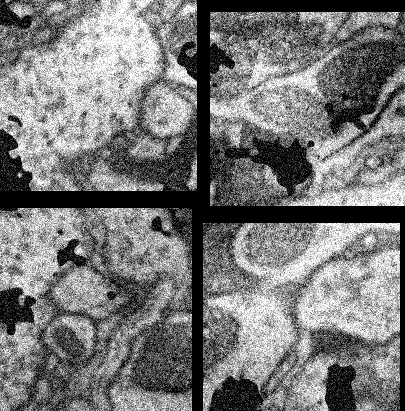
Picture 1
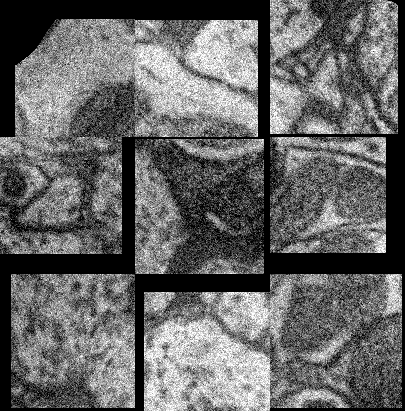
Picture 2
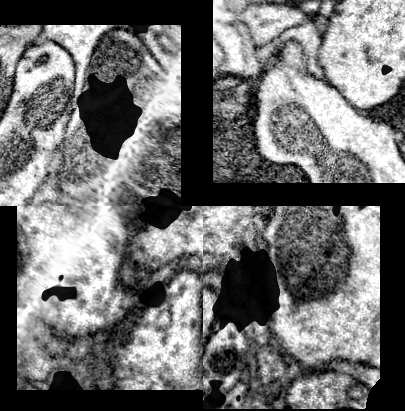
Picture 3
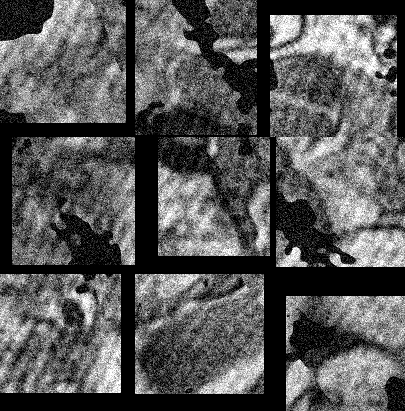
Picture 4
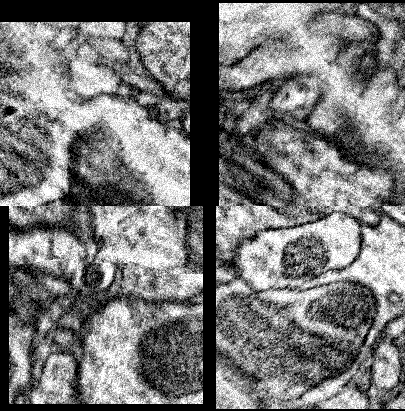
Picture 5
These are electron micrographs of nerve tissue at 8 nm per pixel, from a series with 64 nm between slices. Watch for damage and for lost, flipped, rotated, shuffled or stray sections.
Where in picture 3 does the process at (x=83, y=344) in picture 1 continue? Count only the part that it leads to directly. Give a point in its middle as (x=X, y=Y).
(x=220, y=366)

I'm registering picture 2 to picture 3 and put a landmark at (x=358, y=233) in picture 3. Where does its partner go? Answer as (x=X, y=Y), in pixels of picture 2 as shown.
(x=118, y=68)

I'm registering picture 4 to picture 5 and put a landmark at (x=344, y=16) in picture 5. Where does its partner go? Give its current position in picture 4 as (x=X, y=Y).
(x=98, y=56)

